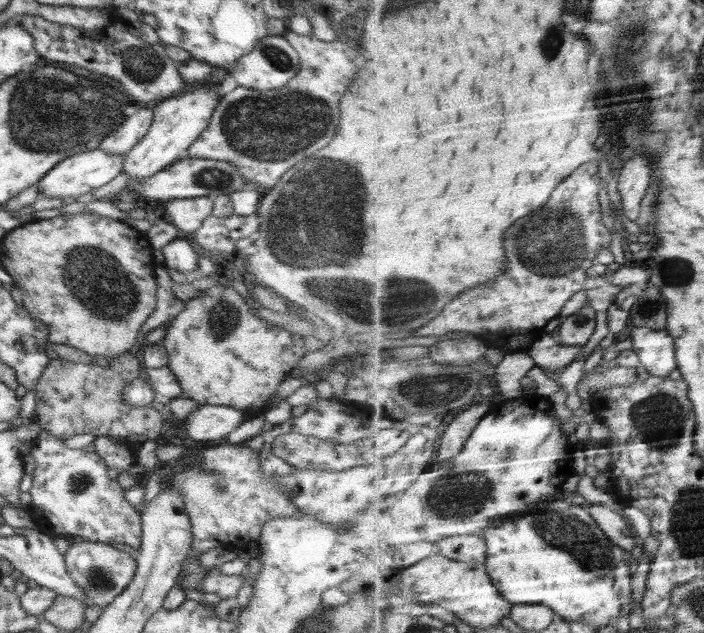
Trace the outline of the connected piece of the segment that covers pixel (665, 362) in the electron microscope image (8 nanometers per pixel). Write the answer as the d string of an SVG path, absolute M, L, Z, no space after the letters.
M636 327L631 337L634 341L633 350L638 352L644 364L644 372L669 377L674 370L679 369L676 338L670 330Z

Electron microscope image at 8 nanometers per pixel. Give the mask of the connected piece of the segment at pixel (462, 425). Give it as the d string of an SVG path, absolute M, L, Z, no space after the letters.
M474 403L466 408L447 426L440 440L436 462L458 457L469 442L482 419L492 410L493 403Z

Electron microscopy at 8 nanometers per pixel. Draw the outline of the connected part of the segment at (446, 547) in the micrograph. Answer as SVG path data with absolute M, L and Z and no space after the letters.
M484 534L452 535L437 542L442 555L460 562L488 560L488 542Z

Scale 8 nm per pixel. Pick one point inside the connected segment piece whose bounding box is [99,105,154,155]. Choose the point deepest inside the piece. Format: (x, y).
(134, 127)

